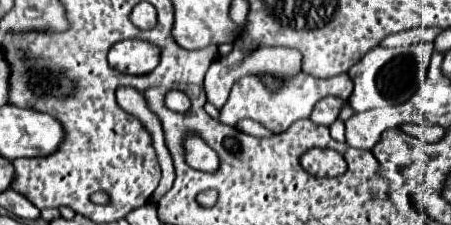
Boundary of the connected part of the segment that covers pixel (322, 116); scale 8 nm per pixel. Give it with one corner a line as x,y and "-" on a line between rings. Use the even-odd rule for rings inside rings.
332,97
322,99
322,101
316,105
316,111
312,111
310,119
312,119
316,125
326,125
326,127
330,127
330,125
338,119
340,109
342,109
344,105
346,105
344,99
332,99

